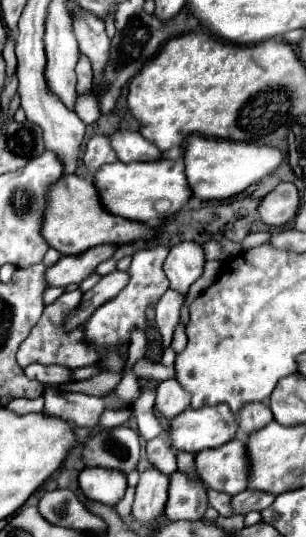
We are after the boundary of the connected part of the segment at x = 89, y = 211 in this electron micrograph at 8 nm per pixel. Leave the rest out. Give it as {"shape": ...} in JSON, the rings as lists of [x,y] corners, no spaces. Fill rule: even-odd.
{"shape":[[[75,174],[59,178],[47,196],[49,196],[47,198],[49,208],[45,210],[45,222],[43,222],[41,234],[45,236],[47,244],[59,250],[63,256],[67,254],[75,256],[99,244],[123,246],[123,244],[131,244],[137,240],[149,242],[159,234],[159,228],[153,228],[149,224],[139,224],[133,220],[125,220],[121,216],[113,216],[111,212],[107,212],[101,204],[97,186]]]}

